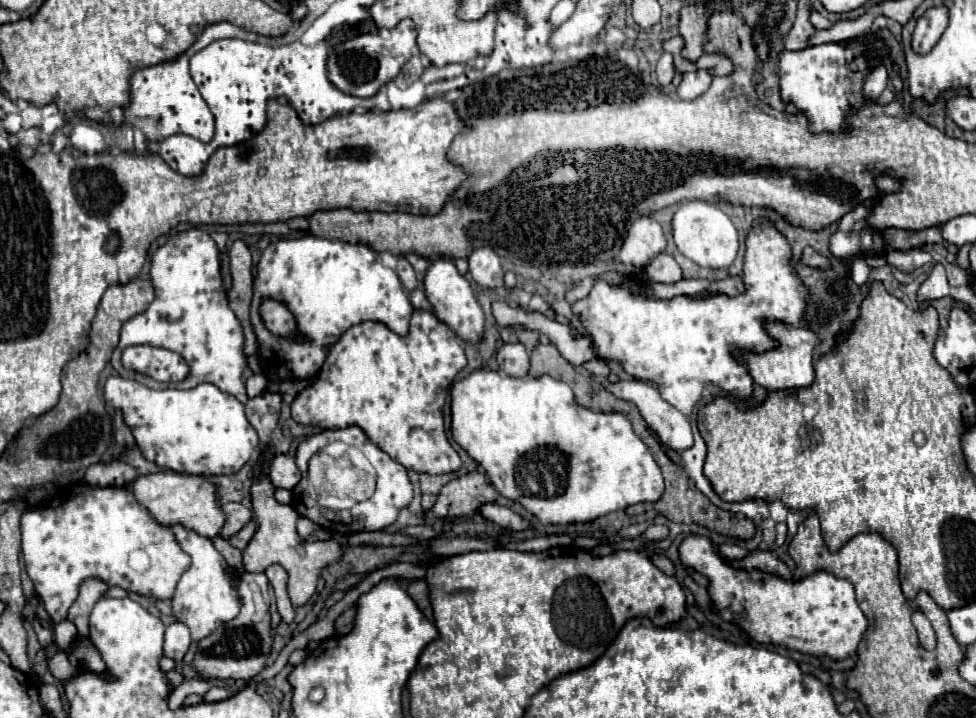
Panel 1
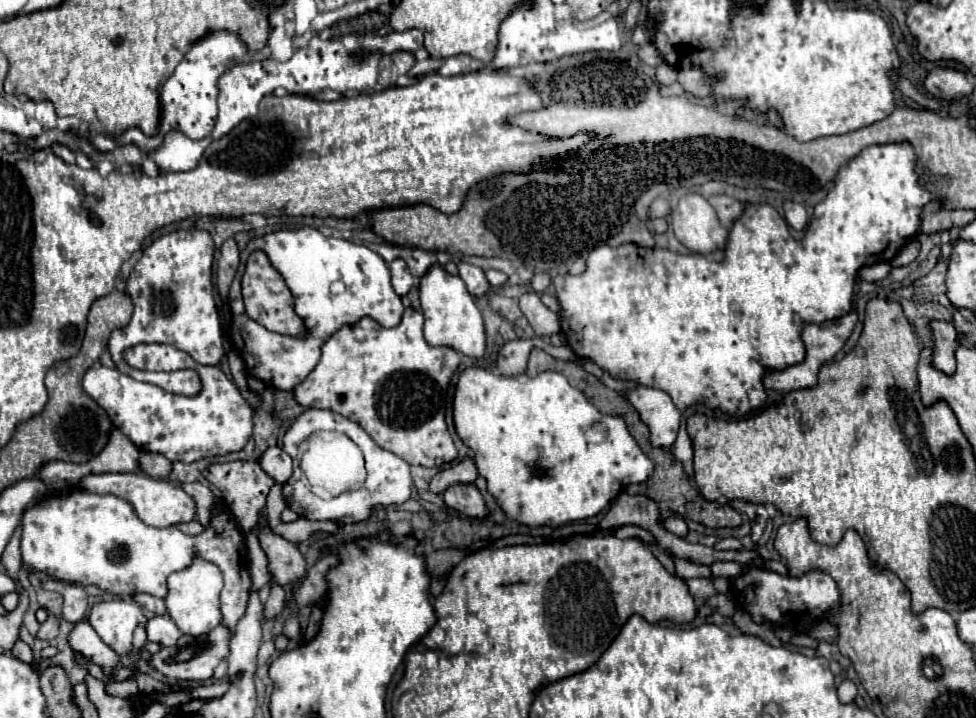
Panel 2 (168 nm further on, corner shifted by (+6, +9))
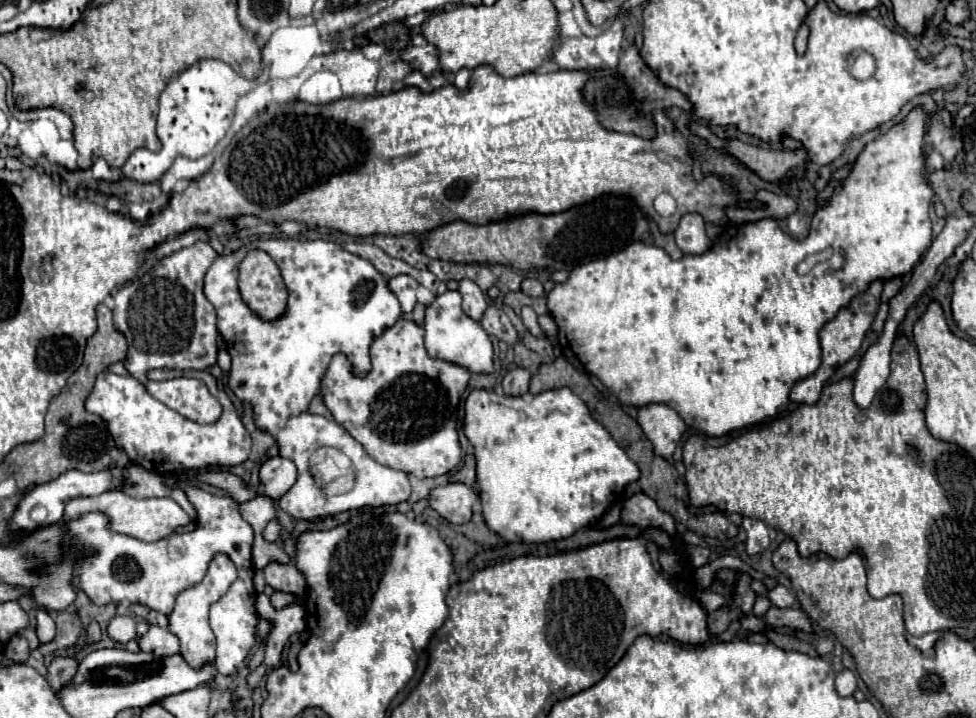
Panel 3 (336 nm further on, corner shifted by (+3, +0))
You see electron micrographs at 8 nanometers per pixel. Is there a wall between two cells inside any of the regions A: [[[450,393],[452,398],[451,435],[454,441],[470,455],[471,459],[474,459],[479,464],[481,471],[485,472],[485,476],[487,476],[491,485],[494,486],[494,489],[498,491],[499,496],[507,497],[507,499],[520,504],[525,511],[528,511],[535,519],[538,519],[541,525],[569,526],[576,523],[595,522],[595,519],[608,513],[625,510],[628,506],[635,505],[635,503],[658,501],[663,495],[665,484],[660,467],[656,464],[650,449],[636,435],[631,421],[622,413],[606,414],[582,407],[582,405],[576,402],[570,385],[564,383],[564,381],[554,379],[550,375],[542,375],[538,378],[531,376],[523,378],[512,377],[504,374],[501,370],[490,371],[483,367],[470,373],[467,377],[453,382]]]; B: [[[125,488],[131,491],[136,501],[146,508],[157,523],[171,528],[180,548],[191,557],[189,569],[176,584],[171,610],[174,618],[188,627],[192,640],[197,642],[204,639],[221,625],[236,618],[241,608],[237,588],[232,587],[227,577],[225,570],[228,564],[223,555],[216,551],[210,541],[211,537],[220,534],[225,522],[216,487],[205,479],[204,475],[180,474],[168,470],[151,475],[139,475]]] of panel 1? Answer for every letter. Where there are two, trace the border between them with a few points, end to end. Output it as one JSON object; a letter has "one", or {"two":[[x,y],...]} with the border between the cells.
{"A":"one","B":{"two":[[171,528],[179,523],[188,530],[193,530],[201,536],[209,538]]}}

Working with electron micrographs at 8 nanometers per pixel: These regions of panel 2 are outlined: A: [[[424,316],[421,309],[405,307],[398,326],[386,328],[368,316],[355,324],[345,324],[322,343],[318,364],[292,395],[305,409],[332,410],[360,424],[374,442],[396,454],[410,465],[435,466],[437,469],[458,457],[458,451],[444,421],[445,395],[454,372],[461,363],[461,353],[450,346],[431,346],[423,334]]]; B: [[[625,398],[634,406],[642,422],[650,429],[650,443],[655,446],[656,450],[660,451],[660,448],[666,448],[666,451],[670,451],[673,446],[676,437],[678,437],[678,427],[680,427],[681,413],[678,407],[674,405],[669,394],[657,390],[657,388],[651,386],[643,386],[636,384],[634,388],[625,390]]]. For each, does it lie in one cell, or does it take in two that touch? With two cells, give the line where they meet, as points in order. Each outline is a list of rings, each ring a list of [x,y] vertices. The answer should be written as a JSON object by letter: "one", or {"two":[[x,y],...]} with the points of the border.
{"A":"one","B":"one"}

